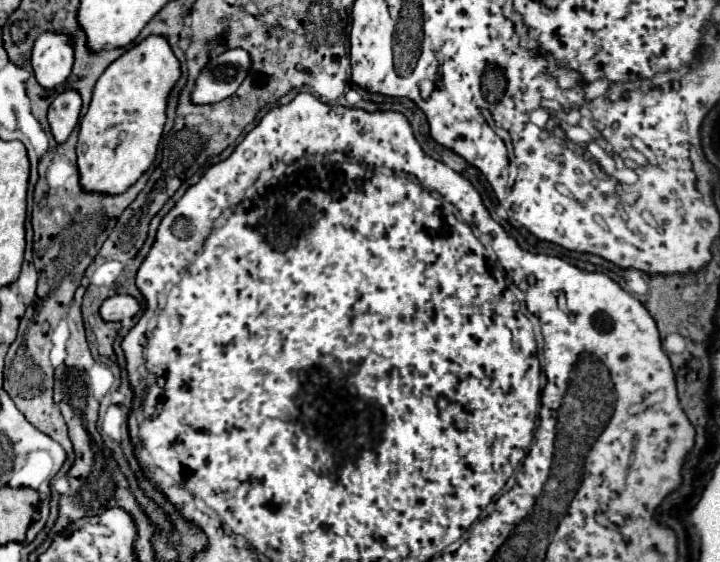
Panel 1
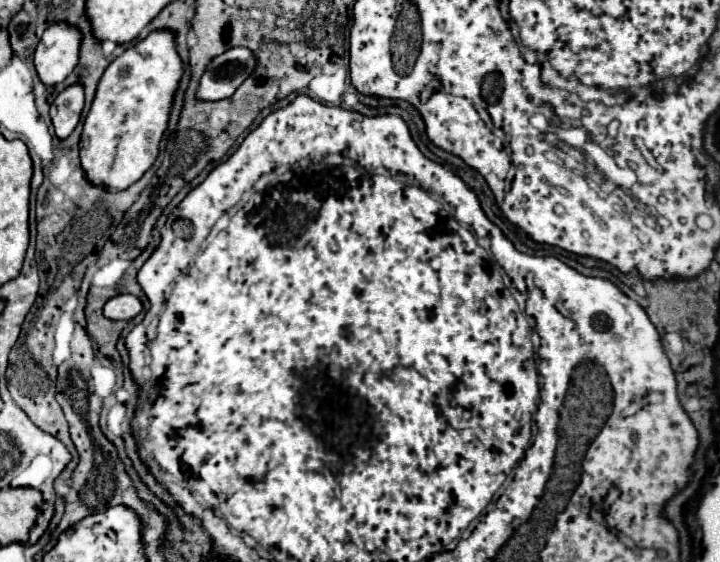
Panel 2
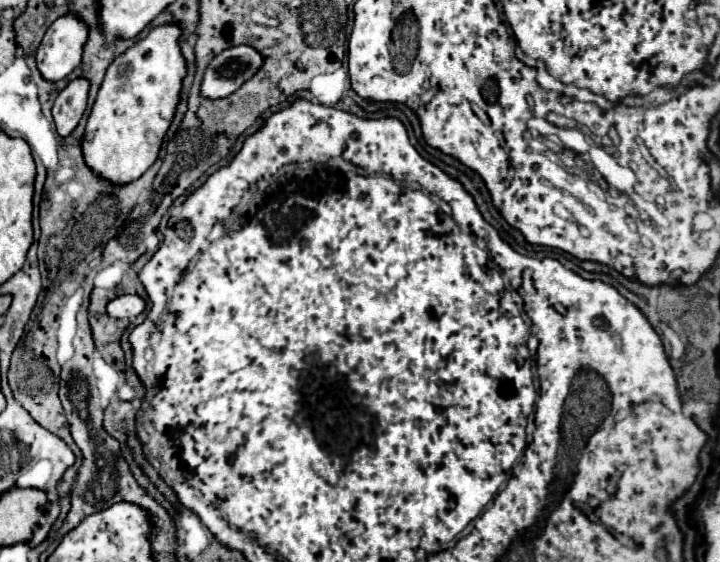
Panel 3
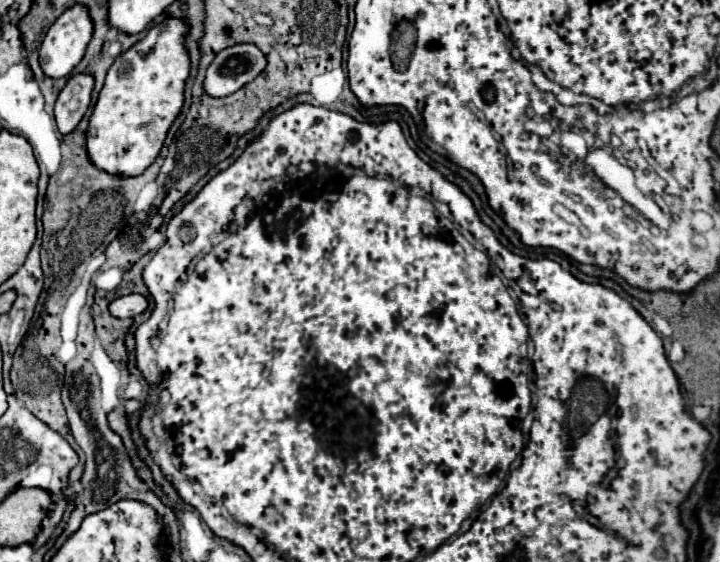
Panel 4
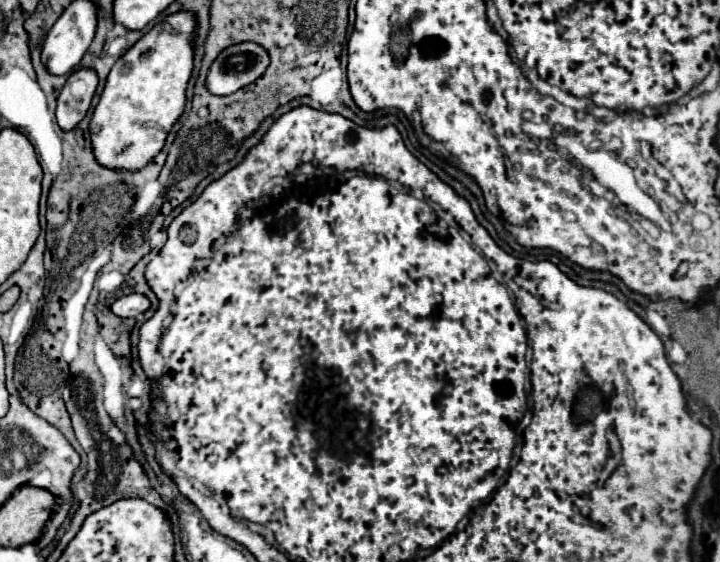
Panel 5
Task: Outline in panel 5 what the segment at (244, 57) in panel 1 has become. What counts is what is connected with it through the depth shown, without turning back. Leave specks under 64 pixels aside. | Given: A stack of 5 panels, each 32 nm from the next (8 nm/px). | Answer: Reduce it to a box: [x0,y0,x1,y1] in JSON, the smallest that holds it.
[206,42,270,96]

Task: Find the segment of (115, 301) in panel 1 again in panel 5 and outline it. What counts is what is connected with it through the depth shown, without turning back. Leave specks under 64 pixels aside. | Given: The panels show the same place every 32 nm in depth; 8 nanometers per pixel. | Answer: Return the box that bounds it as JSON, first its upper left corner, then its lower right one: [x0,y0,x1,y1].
[110,294,150,318]

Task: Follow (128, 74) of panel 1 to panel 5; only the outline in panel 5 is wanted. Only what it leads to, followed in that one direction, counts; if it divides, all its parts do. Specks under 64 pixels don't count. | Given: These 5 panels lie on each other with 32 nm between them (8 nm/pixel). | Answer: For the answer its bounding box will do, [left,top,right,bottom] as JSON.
[90,16,194,172]

